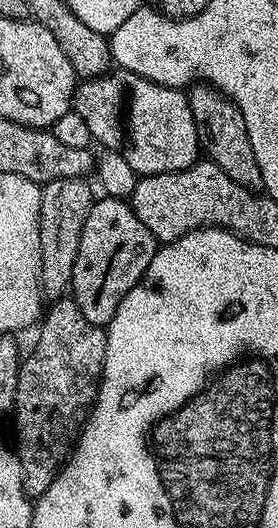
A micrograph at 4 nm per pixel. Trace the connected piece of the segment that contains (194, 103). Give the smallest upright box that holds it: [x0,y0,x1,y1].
[188,84,260,188]

